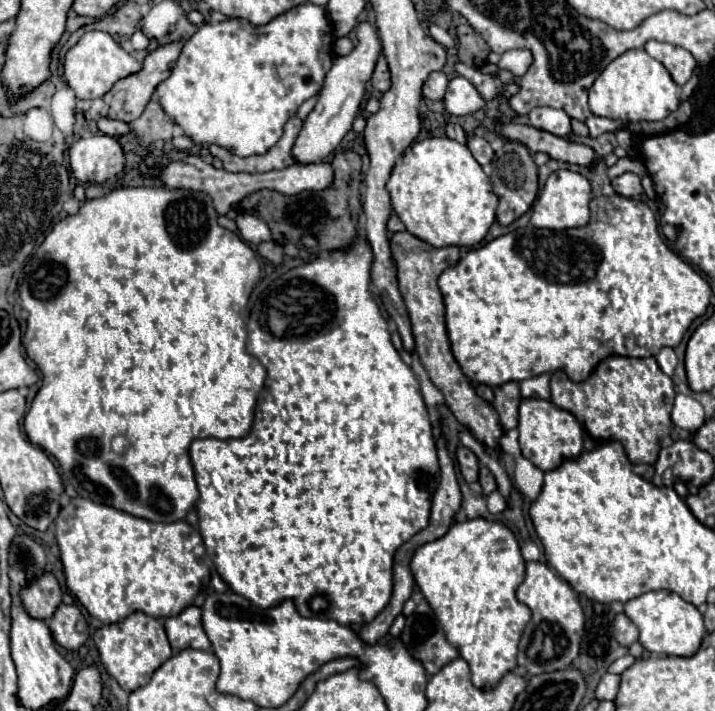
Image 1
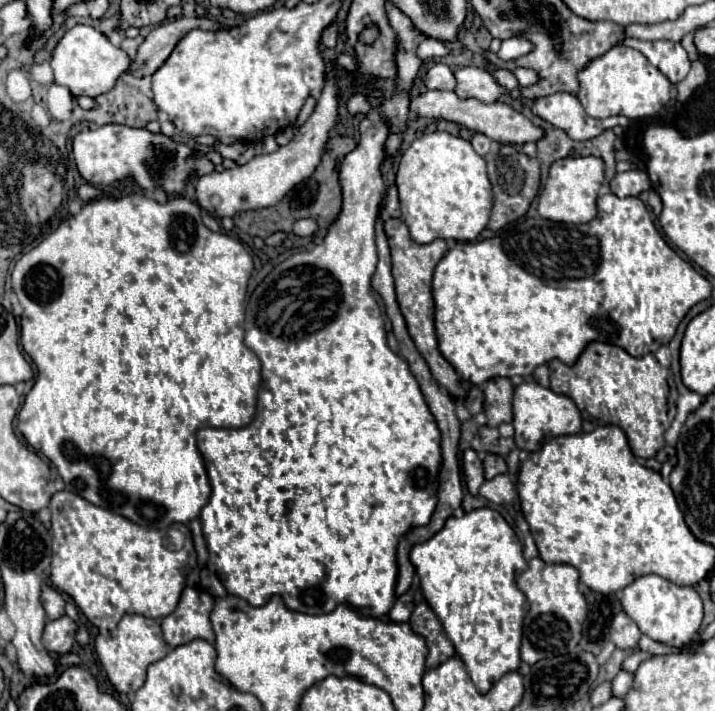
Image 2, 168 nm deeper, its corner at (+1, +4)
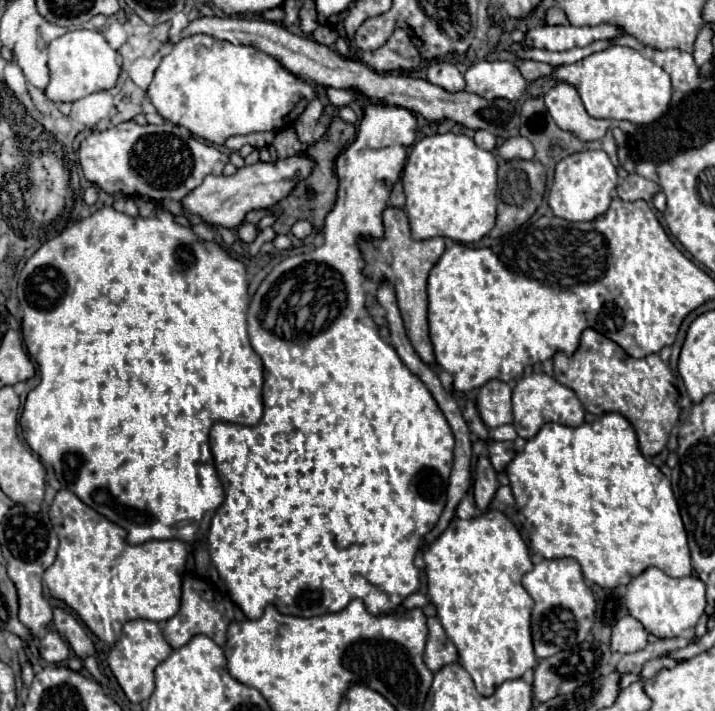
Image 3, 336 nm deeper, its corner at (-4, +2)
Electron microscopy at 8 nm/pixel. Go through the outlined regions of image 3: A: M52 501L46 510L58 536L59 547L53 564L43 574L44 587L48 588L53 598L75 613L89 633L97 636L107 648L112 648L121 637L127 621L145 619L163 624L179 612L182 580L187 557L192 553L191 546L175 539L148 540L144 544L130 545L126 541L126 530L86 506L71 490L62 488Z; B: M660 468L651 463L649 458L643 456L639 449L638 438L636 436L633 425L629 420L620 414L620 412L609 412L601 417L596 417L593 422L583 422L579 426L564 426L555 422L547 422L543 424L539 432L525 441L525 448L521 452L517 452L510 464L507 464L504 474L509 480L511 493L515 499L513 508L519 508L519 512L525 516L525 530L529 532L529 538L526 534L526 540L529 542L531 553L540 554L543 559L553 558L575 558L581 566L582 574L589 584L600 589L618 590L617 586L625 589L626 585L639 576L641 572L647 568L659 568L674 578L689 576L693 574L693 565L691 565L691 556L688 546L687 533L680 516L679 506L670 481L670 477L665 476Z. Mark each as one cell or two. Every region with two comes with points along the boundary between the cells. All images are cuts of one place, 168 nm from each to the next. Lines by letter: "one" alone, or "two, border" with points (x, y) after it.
A: one
B: one

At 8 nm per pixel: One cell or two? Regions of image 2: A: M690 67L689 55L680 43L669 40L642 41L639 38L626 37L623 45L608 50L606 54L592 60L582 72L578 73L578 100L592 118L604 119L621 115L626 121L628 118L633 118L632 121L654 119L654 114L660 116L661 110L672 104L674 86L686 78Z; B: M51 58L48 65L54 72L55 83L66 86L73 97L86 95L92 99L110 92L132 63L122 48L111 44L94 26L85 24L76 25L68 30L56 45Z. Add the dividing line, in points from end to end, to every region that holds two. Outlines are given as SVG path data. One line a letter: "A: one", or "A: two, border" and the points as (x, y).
A: two, border (623, 45), (637, 49), (674, 85)
B: one

